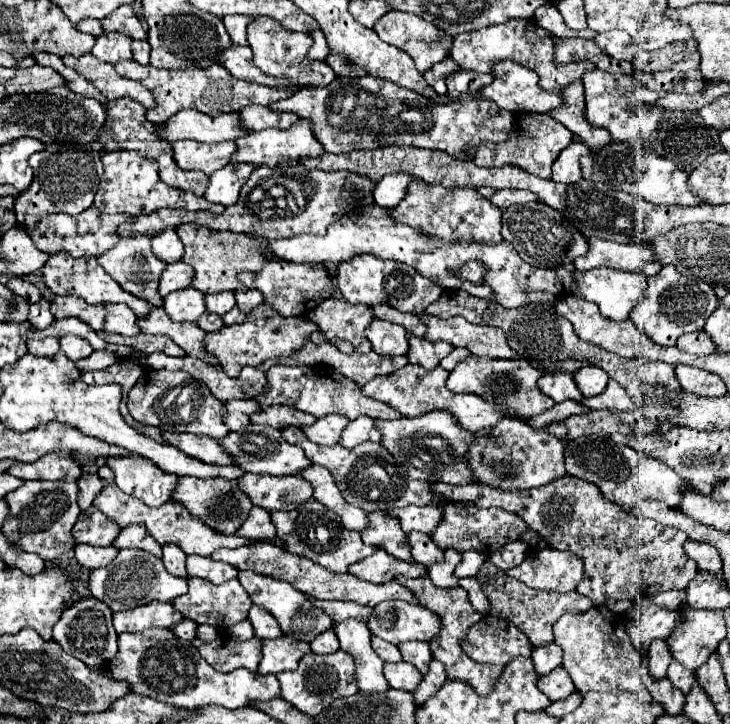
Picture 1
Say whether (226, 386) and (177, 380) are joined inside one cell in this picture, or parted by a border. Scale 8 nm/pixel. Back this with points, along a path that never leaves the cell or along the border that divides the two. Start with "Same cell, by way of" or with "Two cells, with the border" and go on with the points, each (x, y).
Two cells, with the border (144, 367), (149, 367), (153, 370), (185, 371), (192, 375), (194, 379), (204, 382), (212, 392), (212, 395), (218, 401), (225, 404)

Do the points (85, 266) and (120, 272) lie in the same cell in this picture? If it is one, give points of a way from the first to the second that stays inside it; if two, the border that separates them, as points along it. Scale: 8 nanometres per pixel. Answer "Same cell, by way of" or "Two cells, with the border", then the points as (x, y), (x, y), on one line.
Two cells, with the border (97, 258), (104, 271), (124, 291), (143, 299), (145, 302), (151, 303), (153, 308)

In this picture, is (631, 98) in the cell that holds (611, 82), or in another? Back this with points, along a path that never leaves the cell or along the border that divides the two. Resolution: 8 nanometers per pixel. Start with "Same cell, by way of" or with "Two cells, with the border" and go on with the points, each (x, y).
Same cell, by way of (616, 97)

